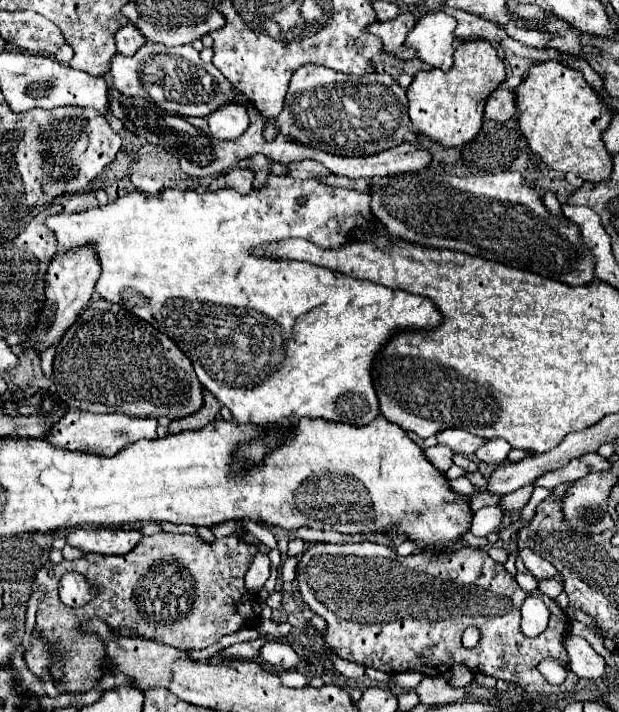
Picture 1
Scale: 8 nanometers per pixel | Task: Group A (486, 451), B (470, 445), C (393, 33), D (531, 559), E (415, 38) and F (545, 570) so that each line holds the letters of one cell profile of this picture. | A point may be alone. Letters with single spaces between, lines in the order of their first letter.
A
B
C
D F
E

